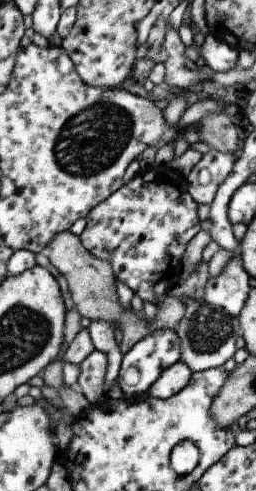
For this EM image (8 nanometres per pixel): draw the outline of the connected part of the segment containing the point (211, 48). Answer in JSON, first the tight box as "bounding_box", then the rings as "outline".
{"bounding_box":[199,33,237,72],"outline":[[[206,33],[199,47],[199,56],[212,71],[227,72],[236,65],[237,51],[230,49],[216,35]]]}

